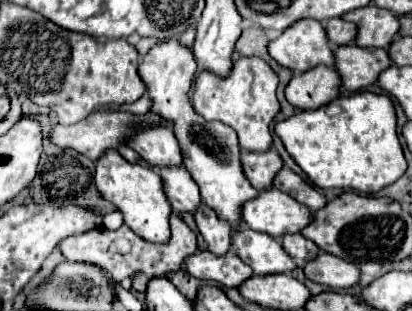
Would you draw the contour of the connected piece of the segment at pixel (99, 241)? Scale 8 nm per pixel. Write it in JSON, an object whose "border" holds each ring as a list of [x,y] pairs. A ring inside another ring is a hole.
{"border":[[[174,212],[170,216],[170,228],[172,228],[172,238],[168,244],[150,244],[150,242],[138,238],[134,232],[128,232],[126,226],[120,226],[118,230],[92,228],[90,232],[70,236],[70,238],[62,240],[60,250],[66,256],[66,260],[94,264],[94,266],[102,268],[116,282],[122,282],[124,278],[132,278],[132,288],[138,292],[144,292],[150,278],[166,276],[172,270],[180,270],[184,258],[196,250],[196,234]]]}

